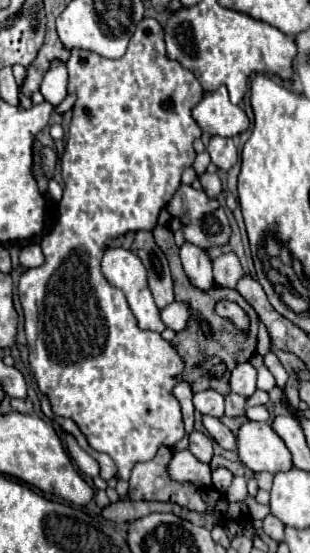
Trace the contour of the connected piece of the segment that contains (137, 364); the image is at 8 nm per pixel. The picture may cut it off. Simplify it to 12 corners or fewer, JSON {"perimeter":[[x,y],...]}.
{"perimeter":[[157,19],[73,49],[29,363],[119,477],[185,435],[185,363],[101,273],[197,155]]}

